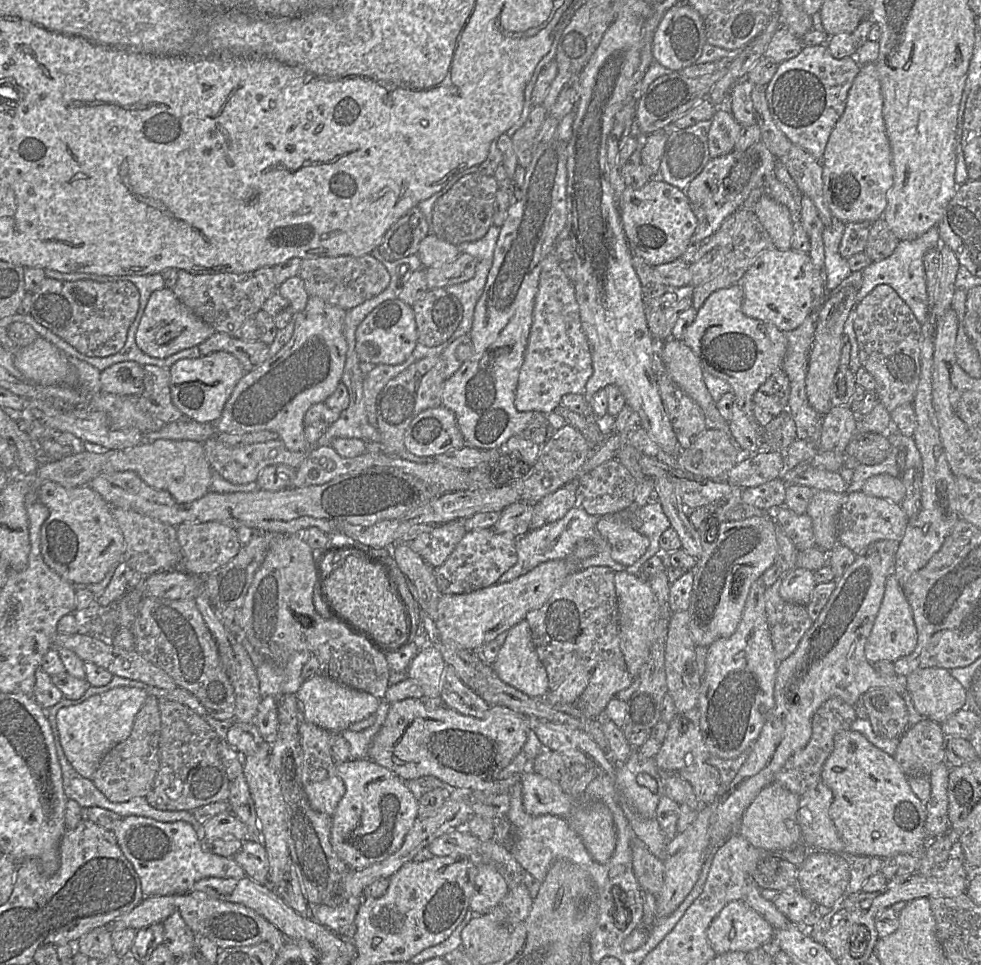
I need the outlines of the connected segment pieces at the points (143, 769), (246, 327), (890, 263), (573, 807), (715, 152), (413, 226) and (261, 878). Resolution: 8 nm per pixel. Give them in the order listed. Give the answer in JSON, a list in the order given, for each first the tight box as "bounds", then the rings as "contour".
[{"bounds":[91,695,161,802],"contour":[[[149,695],[138,712],[129,737],[115,745],[101,760],[91,781],[111,802],[127,802],[135,797],[146,797],[152,789],[160,767],[159,740],[161,717],[158,698]]]},{"bounds":[172,267,277,341],"contour":[[[262,267],[245,273],[218,274],[193,274],[180,269],[177,282],[172,290],[183,304],[204,322],[211,325],[216,332],[224,332],[246,341],[256,341],[258,340],[258,330],[254,316],[262,308],[264,302],[276,292],[277,286],[273,267]]]},{"bounds":[856,226,940,325],"contour":[[[937,226],[931,227],[916,239],[900,241],[890,256],[880,261],[873,261],[862,270],[862,285],[856,294],[856,303],[859,303],[877,285],[886,284],[891,286],[909,306],[917,321],[921,325],[924,324],[929,312],[929,298],[923,257],[928,250],[939,249],[939,246],[940,235]]]},{"bounds":[519,770,617,864],"contour":[[[532,770],[524,772],[519,784],[522,789],[522,803],[531,816],[550,814],[565,818],[580,836],[591,857],[604,864],[613,855],[617,843],[617,830],[609,808],[602,801],[574,800],[567,795],[558,782],[545,778]]]},{"bounds":[708,108,741,157],"contour":[[[718,108],[708,133],[710,156],[718,157],[734,150],[741,127],[730,111]]]},{"bounds":[377,206,429,261],"contour":[[[415,206],[390,226],[377,249],[388,261],[417,255],[421,241],[428,234],[429,224],[419,207]]]},{"bounds":[234,840,269,884],"contour":[[[254,840],[242,842],[234,859],[244,869],[246,876],[260,884],[268,882],[269,861],[262,844]]]}]

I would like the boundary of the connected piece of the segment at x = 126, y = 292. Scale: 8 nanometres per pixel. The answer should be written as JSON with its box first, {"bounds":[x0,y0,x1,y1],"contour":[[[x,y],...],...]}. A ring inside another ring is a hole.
{"bounds":[30,278,140,357],"contour":[[[47,278],[32,292],[30,314],[36,322],[90,357],[107,357],[118,353],[125,345],[130,325],[139,309],[140,293],[129,281],[100,283],[93,280],[61,281]]]}

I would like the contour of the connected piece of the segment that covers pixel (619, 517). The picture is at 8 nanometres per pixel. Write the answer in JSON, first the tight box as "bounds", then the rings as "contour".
{"bounds":[596,508,649,566],"contour":[[[627,508],[614,514],[601,516],[596,525],[601,536],[610,545],[612,559],[626,566],[634,564],[649,547],[649,539],[631,525],[633,516],[636,516],[634,509]]]}

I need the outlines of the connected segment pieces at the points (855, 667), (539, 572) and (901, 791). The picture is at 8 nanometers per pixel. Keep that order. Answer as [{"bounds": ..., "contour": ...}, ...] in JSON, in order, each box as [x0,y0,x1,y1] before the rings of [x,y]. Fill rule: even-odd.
[{"bounds":[703,540,907,849],"contour":[[[881,540],[856,555],[796,650],[778,663],[775,707],[766,718],[748,759],[732,783],[722,788],[715,802],[703,804],[713,807],[710,849],[719,849],[731,836],[739,834],[746,809],[762,789],[773,783],[786,761],[810,740],[812,717],[825,701],[838,697],[856,706],[862,695],[873,688],[890,688],[899,695],[907,691],[904,678],[879,675],[864,652],[884,596],[886,579],[893,573],[897,547],[898,543],[893,540]]]},{"bounds":[434,540,595,650],"contour":[[[581,540],[568,558],[541,563],[509,582],[493,584],[465,594],[442,594],[434,620],[441,638],[459,648],[479,650],[500,633],[524,620],[528,612],[539,609],[572,572],[579,570],[583,560],[595,554],[594,543]]]},{"bounds":[821,731,945,877],"contour":[[[841,731],[834,737],[834,747],[823,765],[821,781],[833,794],[829,816],[844,843],[848,858],[867,856],[885,859],[897,854],[912,854],[920,856],[919,874],[925,877],[944,875],[945,862],[936,864],[925,856],[928,844],[925,803],[914,794],[909,786],[908,776],[902,771],[893,756],[871,744],[859,732]]]}]

